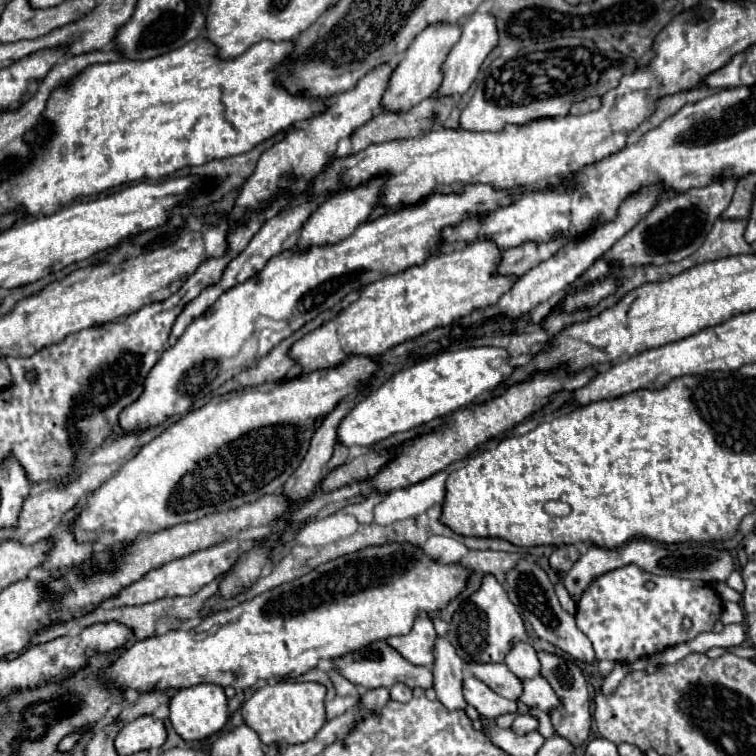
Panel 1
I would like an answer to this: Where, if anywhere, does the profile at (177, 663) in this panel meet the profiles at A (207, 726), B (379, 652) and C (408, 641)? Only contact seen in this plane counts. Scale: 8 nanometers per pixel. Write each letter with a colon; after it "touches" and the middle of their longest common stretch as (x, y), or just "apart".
A: touches (199, 684)
B: touches (360, 649)
C: touches (412, 625)

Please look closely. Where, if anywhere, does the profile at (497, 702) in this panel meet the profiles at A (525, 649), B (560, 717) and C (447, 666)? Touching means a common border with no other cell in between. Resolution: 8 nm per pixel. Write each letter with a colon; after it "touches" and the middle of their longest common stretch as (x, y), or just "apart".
A: apart
B: apart
C: touches (462, 691)

